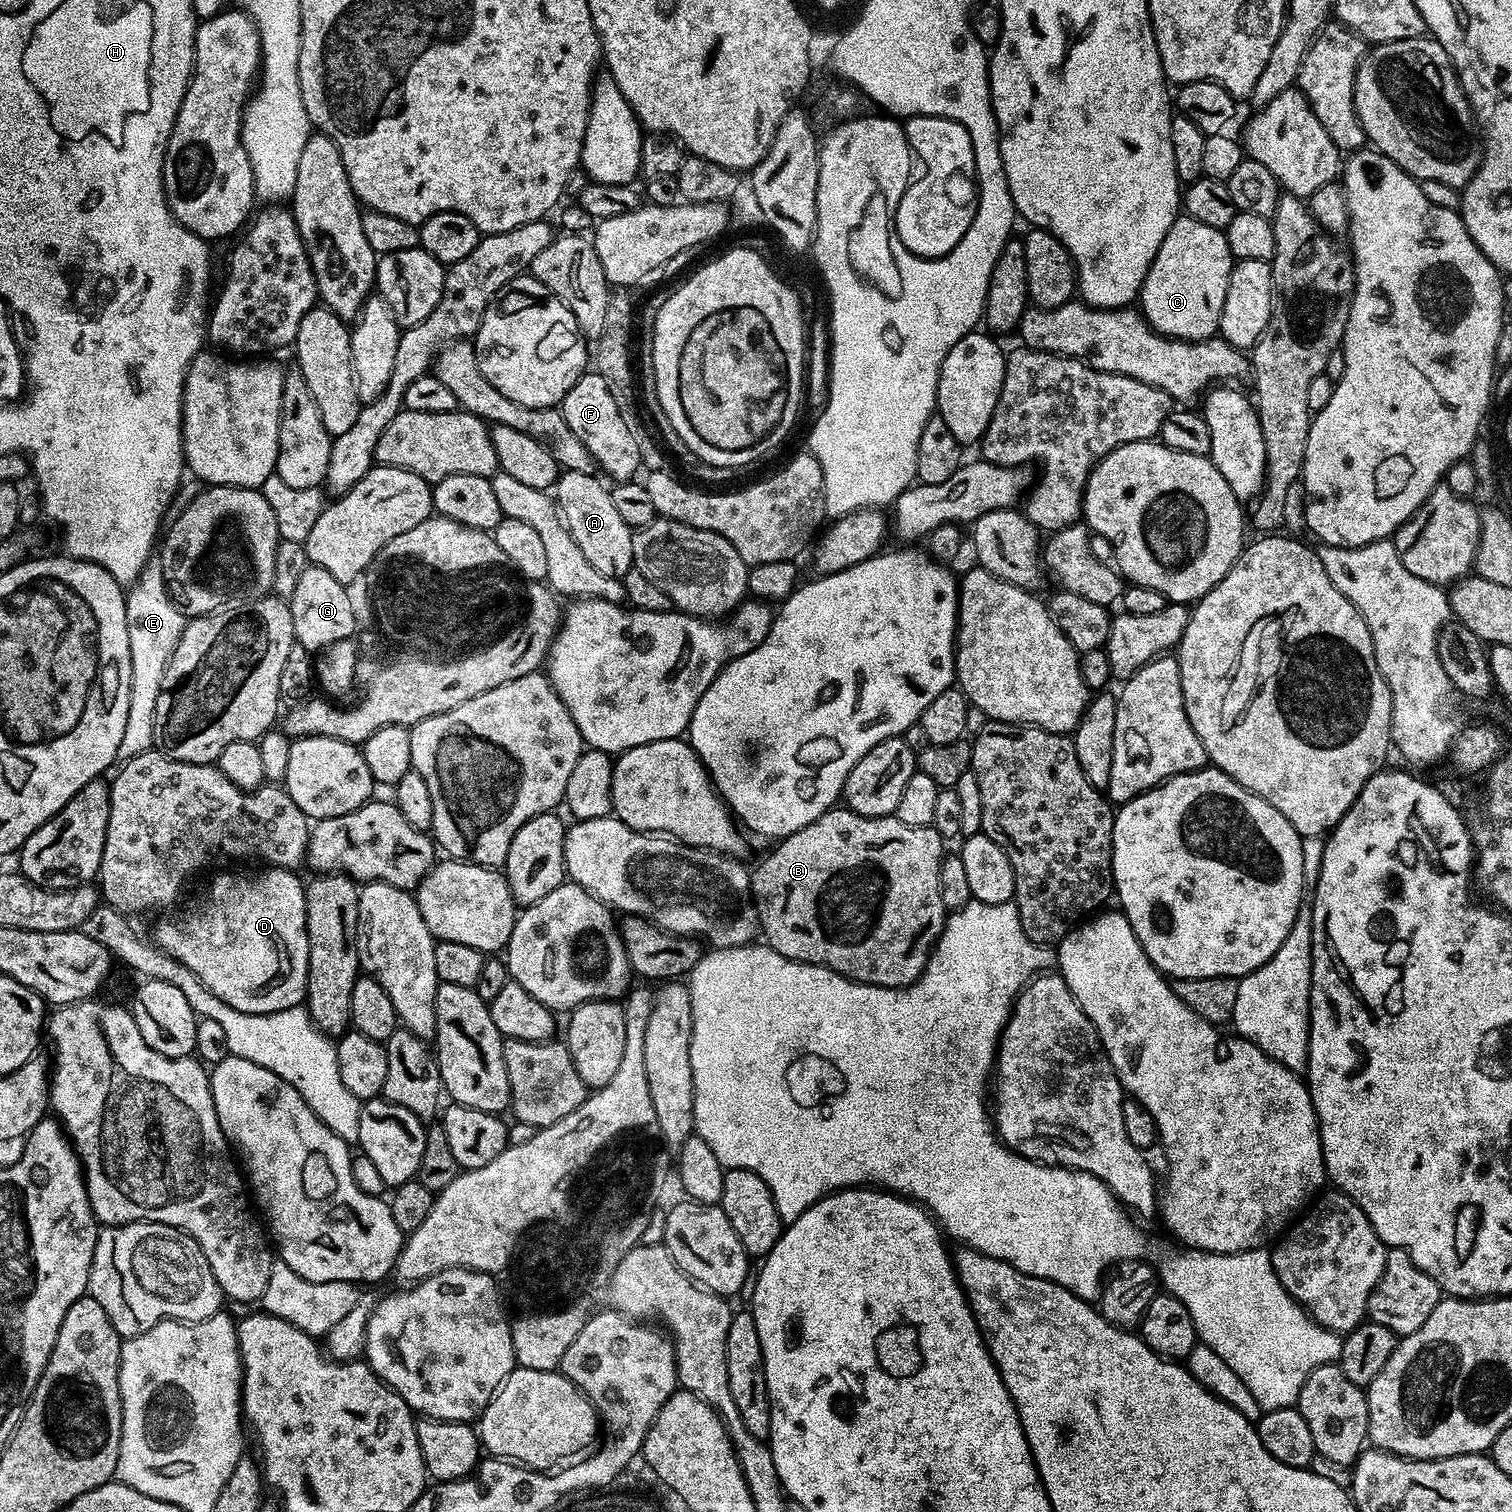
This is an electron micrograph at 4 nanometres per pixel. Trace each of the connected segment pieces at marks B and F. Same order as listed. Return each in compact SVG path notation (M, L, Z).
M833 806L818 817L810 826L785 836L775 845L776 848L760 865L751 869L752 902L756 906L759 927L768 947L774 949L791 960L803 964L821 964L824 968L842 974L848 980L856 980L860 984L873 984L883 988L905 988L913 984L928 964L928 955L936 944L936 939L944 930L946 909L942 902L942 894L938 890L942 862L946 855L946 842L929 826L906 826L894 814L890 816L863 816L852 812L847 806Z
M592 370L580 376L578 382L570 388L570 393L566 394L560 409L570 430L578 435L599 467L608 471L614 480L631 479L631 475L639 470L641 462L638 446L618 411L617 403L606 386L606 380L599 372Z

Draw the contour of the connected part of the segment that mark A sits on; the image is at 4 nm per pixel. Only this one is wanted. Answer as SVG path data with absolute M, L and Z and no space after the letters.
M561 471L560 477L556 479L554 499L560 519L564 521L564 527L570 530L570 538L578 542L578 550L586 554L594 570L621 578L627 572L633 571L632 534L634 529L626 526L626 522L622 522L622 514L618 514L618 506L614 506L612 493L607 487L604 489L600 478L590 474Z

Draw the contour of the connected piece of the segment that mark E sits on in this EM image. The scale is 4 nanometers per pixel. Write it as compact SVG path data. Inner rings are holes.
M153 558L142 566L142 574L127 589L126 630L130 630L130 710L126 710L126 731L122 734L122 743L118 745L117 761L123 762L143 752L151 752L154 748L154 706L158 706L158 694L162 690L162 678L166 674L166 666L178 646L178 638L182 638L182 630L186 617L179 604L168 593L166 578L162 574L162 562Z

